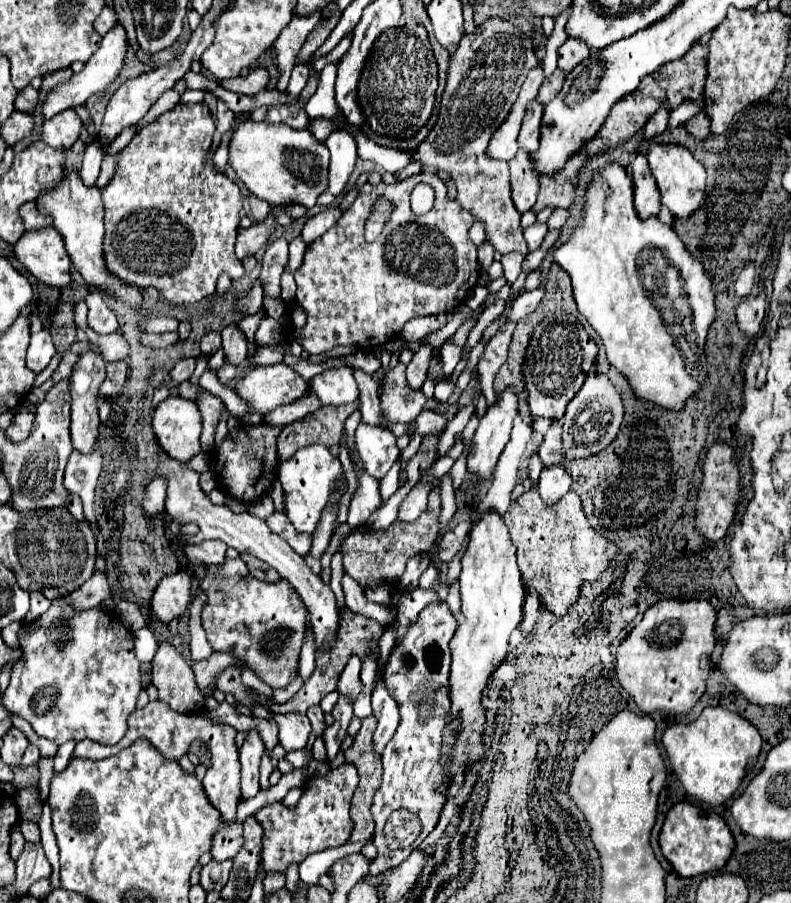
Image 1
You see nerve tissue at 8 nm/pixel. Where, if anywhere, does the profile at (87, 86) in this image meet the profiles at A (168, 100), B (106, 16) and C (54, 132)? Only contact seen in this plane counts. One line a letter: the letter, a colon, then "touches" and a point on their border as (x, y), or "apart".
A: apart
B: touches (108, 30)
C: touches (58, 112)

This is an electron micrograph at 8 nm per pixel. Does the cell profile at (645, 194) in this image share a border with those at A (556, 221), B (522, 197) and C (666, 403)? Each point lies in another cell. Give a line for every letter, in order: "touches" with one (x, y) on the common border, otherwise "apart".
A: apart
B: apart
C: touches (633, 200)

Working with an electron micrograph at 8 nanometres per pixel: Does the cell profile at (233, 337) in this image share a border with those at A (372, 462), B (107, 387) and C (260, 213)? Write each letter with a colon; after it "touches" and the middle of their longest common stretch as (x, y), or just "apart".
A: apart
B: apart
C: apart

